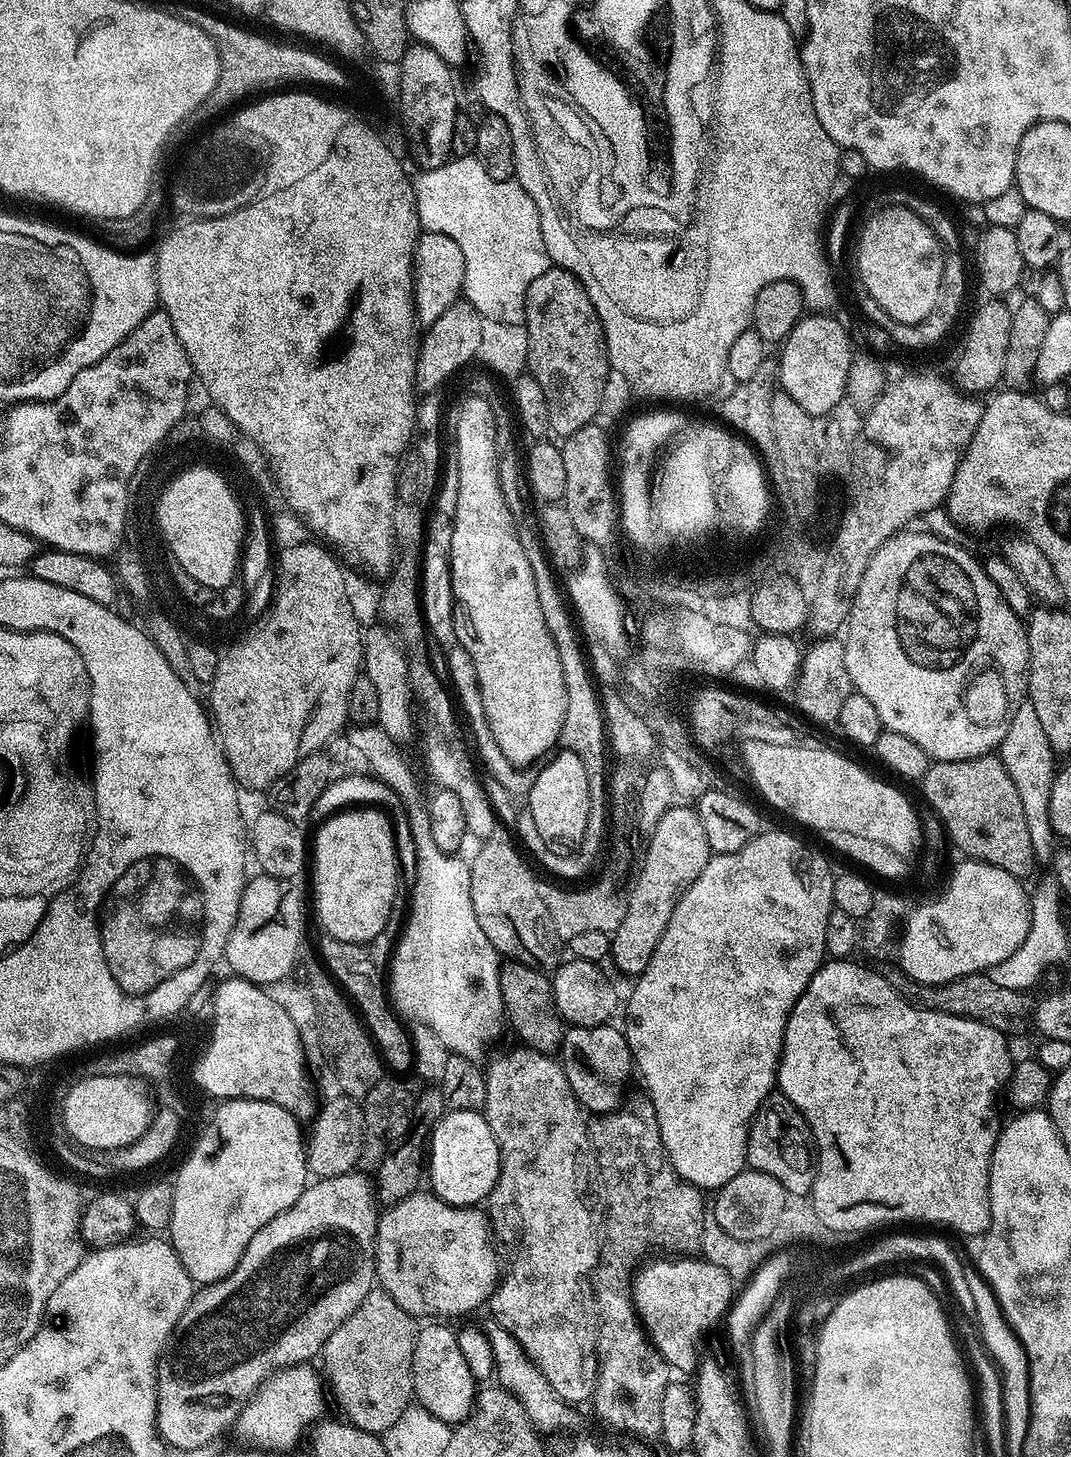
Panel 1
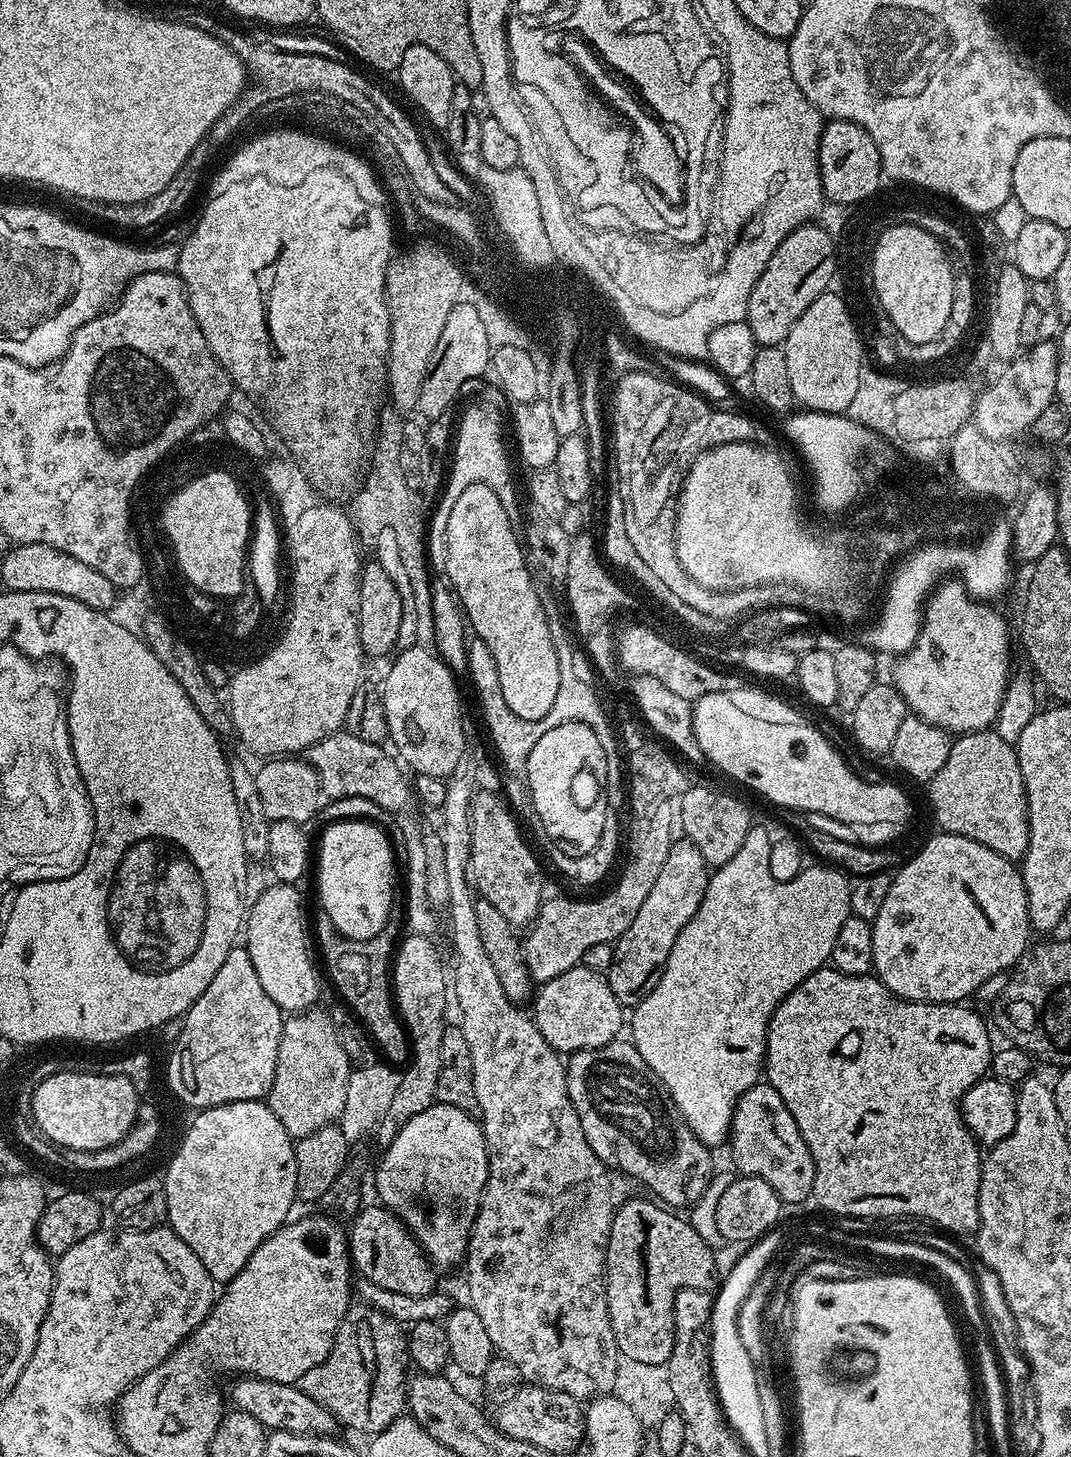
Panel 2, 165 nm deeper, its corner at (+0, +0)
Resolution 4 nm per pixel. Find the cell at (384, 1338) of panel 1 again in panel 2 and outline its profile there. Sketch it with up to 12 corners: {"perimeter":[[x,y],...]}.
{"perimeter":[[360,1302],[298,1387],[341,1425],[401,1419],[406,1332]]}

